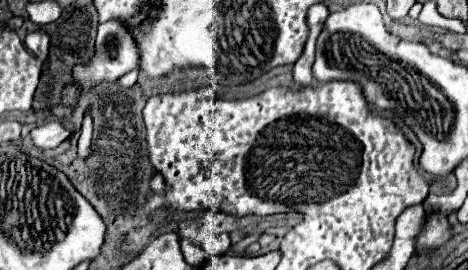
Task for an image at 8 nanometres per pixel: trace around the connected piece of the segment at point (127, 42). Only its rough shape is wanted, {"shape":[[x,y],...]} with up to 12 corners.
{"shape":[[118,20],[98,24],[94,54],[72,66],[82,92],[138,66],[138,48]]}

